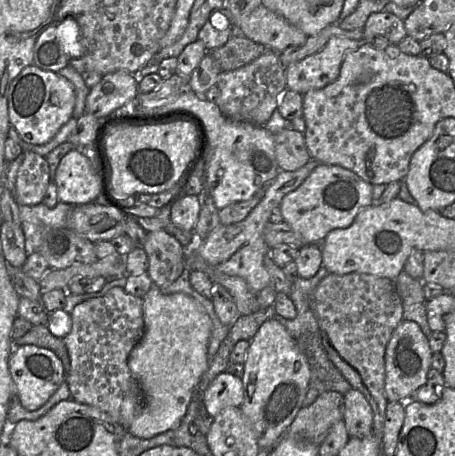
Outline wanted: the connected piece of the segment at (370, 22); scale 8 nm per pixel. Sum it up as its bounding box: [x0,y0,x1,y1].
[363,10,406,45]

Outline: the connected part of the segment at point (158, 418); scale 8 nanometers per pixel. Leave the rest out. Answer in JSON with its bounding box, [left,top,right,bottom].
[126,284,212,439]

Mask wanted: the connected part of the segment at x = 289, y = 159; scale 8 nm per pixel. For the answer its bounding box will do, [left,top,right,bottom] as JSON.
[274,128,312,170]

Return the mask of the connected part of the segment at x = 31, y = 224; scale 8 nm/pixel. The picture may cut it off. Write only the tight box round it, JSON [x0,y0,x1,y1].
[18,201,77,257]

